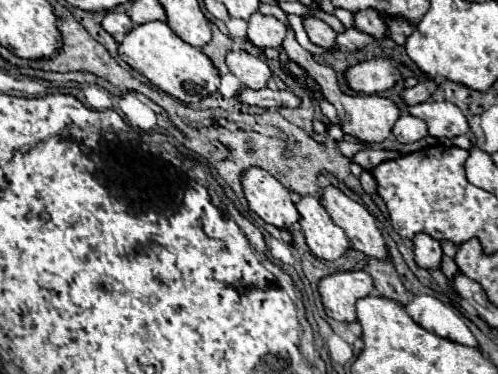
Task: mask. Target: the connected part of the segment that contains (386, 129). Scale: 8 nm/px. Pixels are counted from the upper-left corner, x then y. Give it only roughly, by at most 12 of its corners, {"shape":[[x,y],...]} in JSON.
{"shape":[[290,29],[282,47],[336,107],[342,131],[366,143],[392,135],[400,109],[378,95],[346,95]]}

